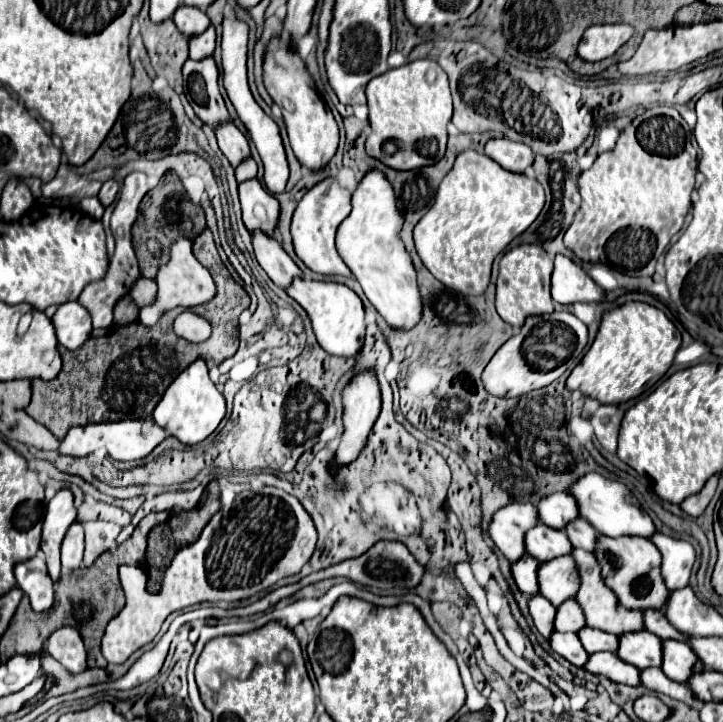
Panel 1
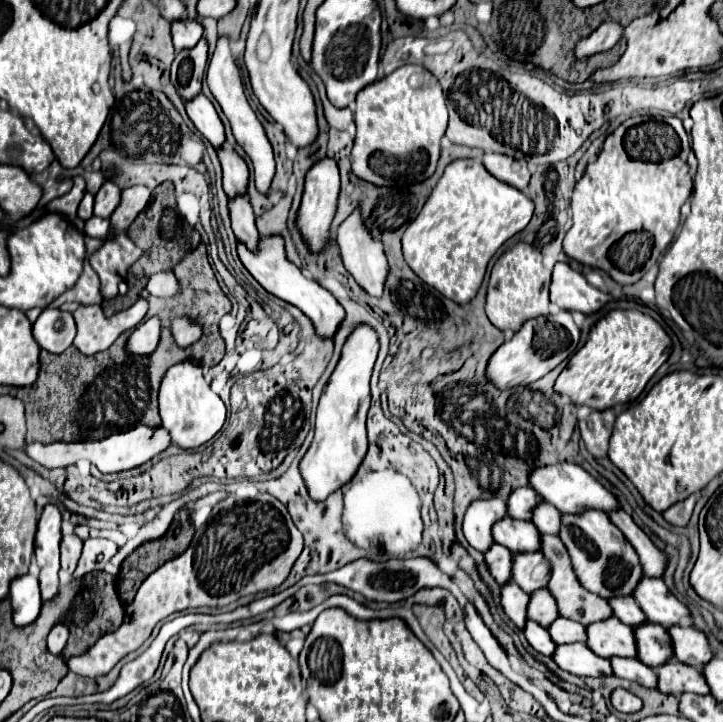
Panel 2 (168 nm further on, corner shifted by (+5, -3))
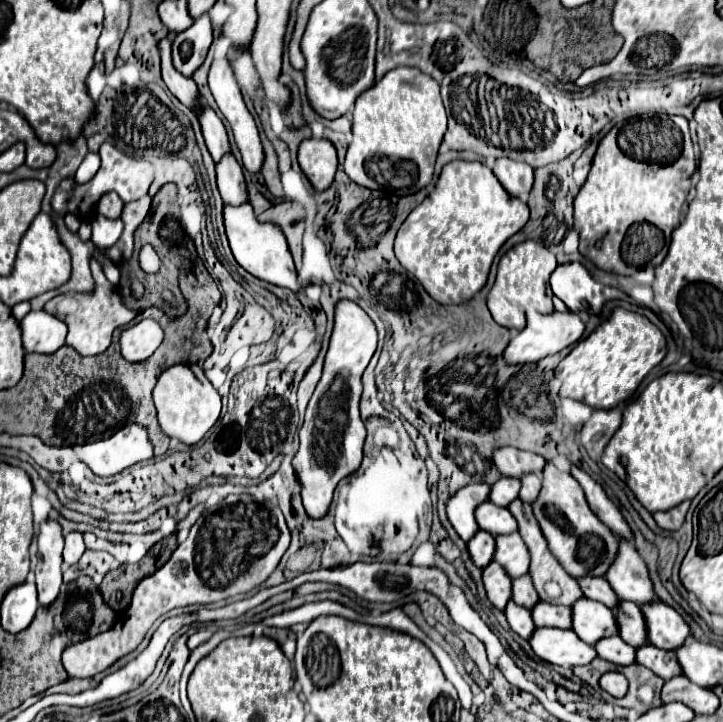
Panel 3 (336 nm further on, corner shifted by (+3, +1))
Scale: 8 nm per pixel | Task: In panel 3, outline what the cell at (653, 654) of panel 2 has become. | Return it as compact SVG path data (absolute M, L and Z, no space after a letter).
M622 600L622 604L618 606L618 626L620 626L620 636L626 644L634 648L642 648L648 644L646 620L638 604Z

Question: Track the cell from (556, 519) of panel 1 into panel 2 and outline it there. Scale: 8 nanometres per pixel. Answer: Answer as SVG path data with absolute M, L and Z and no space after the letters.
M522 486L522 488L516 488L510 492L508 496L508 514L512 518L524 518L524 520L530 520L532 518L532 508L538 504L538 496L536 492L532 492L532 488L528 486Z

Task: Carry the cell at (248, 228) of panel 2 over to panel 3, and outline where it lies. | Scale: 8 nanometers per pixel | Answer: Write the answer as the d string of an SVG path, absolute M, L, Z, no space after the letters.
M224 156L222 162L216 164L216 176L218 176L218 190L224 204L242 206L250 200L242 166L236 162L234 156Z

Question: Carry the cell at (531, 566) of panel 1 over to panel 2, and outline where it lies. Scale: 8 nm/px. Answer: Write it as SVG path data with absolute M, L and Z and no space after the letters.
M492 544L488 552L484 552L484 560L488 564L490 574L498 584L506 584L510 580L512 570L512 552L500 544Z

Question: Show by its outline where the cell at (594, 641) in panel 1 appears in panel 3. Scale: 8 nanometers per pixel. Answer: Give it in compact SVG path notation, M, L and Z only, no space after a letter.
M540 602L538 606L532 608L532 618L538 628L572 630L572 610L570 608Z

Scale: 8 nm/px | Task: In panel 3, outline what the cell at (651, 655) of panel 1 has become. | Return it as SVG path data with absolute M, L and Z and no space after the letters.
M582 598L578 600L578 604L574 604L572 624L578 638L590 646L594 646L602 638L610 638L618 634L620 630L616 614L604 604L598 604L588 598Z

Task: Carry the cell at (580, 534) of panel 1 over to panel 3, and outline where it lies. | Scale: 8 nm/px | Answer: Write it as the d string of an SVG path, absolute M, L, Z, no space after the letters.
M522 476L520 482L522 482L520 500L522 502L528 502L528 504L536 502L538 500L538 494L542 490L542 478L538 478L538 476Z

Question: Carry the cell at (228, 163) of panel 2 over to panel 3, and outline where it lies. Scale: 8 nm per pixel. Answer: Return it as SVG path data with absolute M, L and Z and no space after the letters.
M204 108L204 114L198 120L202 126L202 134L204 134L208 152L212 154L214 162L220 162L222 156L230 154L230 140L228 140L222 120L216 116L216 112L212 108Z

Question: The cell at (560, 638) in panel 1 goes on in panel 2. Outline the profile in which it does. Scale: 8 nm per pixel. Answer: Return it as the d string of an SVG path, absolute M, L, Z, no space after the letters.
M526 620L526 626L522 628L522 632L524 632L528 644L530 644L536 652L546 654L546 656L552 656L556 644L550 640L548 632L546 632L540 624L536 624L534 620Z

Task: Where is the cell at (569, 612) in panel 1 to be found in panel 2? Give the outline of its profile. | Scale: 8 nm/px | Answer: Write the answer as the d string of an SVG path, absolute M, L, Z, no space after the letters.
M540 588L538 592L530 594L530 602L528 602L528 618L536 620L540 626L548 626L552 620L558 618L558 608L556 608L556 600L550 596L550 592L546 588Z

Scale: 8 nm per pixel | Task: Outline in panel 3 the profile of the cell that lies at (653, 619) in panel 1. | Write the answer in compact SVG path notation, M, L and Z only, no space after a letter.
M582 578L582 580L578 580L578 584L580 584L586 598L598 600L616 612L620 600L618 600L616 592L612 590L612 586L604 578Z

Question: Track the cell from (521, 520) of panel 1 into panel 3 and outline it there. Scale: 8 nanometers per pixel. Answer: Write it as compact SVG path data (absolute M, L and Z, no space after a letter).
M468 484L466 488L462 488L460 492L456 492L448 504L446 504L446 512L448 512L448 520L452 522L454 530L460 534L460 538L464 542L470 542L474 538L474 534L480 530L474 510L478 508L478 504L488 502L490 500L490 486L488 484Z

